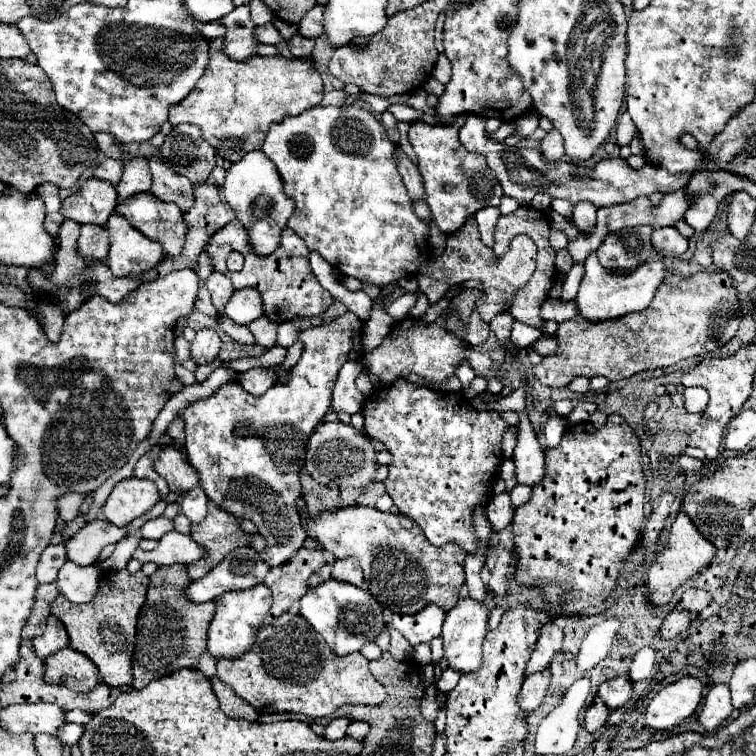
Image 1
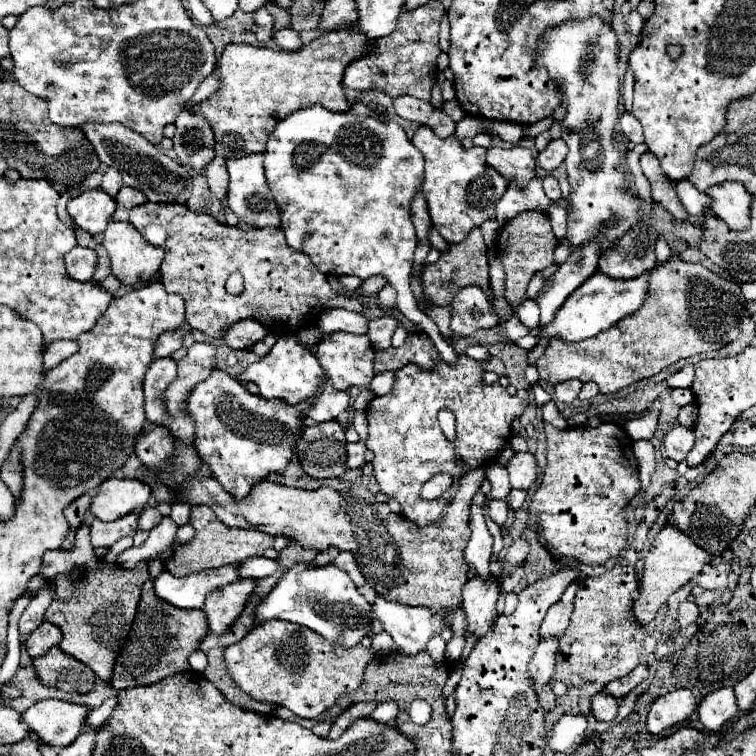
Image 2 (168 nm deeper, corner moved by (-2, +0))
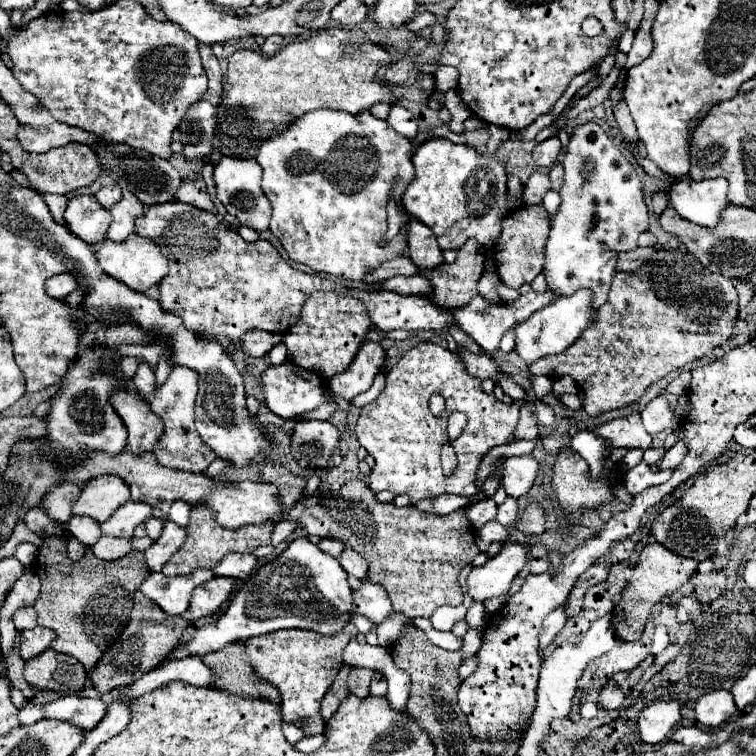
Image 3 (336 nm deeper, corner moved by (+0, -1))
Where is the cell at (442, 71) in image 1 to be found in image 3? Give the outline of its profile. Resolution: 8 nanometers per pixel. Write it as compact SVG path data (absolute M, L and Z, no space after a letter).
M440 65L434 73L436 77L436 89L446 93L450 89L456 89L458 85L458 69L456 67L448 67L448 65Z

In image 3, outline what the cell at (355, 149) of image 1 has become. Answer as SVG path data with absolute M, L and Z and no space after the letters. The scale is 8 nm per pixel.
M314 109L304 113L282 133L270 137L258 149L256 161L262 165L262 189L272 203L270 231L280 239L288 257L308 265L314 273L328 273L346 281L362 281L366 273L384 261L396 259L408 249L408 229L404 227L392 241L380 243L386 235L388 197L402 201L404 191L414 181L412 143L398 135L386 121L376 119L368 109L358 115L332 109Z

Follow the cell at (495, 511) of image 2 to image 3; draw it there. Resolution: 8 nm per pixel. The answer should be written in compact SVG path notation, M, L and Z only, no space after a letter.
M488 497L488 499L484 499L484 501L476 501L474 505L468 505L466 511L468 511L468 521L472 523L472 527L474 527L474 529L480 529L484 523L496 519L498 505L494 503L492 497Z

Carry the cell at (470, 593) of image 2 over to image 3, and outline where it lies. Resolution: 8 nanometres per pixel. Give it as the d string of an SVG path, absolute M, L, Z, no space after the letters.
M508 541L502 551L488 559L482 567L474 567L468 575L468 595L476 601L486 601L488 597L506 595L514 577L522 571L526 563L528 549L522 543Z

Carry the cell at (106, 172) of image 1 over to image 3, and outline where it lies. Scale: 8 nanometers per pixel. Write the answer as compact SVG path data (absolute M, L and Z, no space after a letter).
M112 185L112 187L102 187L100 191L96 191L96 199L102 207L110 209L114 203L118 203L122 199L122 189L118 185Z

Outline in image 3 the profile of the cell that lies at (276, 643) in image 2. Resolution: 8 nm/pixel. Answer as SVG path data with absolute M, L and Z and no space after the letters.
M352 627L352 635L348 631L340 631L340 635L316 635L312 631L300 629L284 629L272 631L266 635L258 635L244 641L248 661L262 681L276 687L282 695L282 719L286 723L294 723L296 719L306 719L306 735L316 735L320 731L320 701L336 679L342 663L342 651L350 643L352 637L358 635L358 629Z

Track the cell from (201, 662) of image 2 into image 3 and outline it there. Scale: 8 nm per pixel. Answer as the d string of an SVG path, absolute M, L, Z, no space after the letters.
M192 655L192 657L184 657L184 659L172 659L156 669L152 669L150 673L142 675L136 683L132 685L126 685L122 691L120 691L120 699L138 699L140 695L144 693L150 693L154 689L160 689L164 687L166 683L170 681L186 681L190 685L196 685L196 687L210 687L214 675L212 671L202 663L200 657Z

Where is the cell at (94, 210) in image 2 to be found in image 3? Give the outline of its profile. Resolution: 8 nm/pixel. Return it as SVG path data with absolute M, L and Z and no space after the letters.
M78 195L68 201L64 211L68 229L86 243L100 243L112 223L112 213L104 209L94 195Z

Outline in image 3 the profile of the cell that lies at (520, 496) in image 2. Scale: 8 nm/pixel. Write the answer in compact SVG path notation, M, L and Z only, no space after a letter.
M506 497L506 501L498 507L496 521L500 521L506 527L510 527L510 525L514 525L516 517L518 517L518 501L514 497Z

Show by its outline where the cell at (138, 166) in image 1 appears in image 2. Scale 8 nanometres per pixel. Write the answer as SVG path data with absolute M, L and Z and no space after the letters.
M122 188L116 196L116 212L114 212L114 220L116 222L128 222L128 212L134 206L140 206L146 202L146 196L140 194L134 188Z

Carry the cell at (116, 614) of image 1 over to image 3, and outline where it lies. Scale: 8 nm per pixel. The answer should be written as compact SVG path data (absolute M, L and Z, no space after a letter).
M44 537L44 545L38 549L34 567L42 581L42 589L34 601L34 609L38 613L38 625L56 631L56 639L50 647L58 653L76 657L86 671L92 671L110 647L112 637L122 633L128 625L134 591L142 585L150 571L144 563L144 553L138 551L130 551L126 557L116 561L102 561L90 553L80 561L70 561L66 557L66 543L68 537Z

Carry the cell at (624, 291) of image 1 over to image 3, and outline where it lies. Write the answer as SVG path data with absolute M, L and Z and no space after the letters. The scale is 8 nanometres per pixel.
M580 289L568 297L558 297L556 303L536 311L530 319L520 323L516 327L516 353L526 361L526 365L532 365L536 359L546 355L556 355L568 349L590 325L596 323L596 311L592 307L594 293L590 289Z

